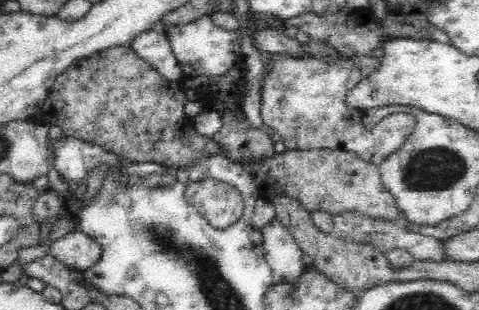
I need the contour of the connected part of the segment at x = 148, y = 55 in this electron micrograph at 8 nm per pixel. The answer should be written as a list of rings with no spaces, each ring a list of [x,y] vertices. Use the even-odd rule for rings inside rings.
[[[159,28],[154,32],[139,32],[131,47],[137,56],[149,63],[167,80],[176,81],[181,78],[181,65],[169,47],[167,35],[163,35]]]

